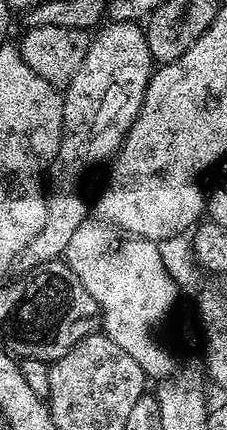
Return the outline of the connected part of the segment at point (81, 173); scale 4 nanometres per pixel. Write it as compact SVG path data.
M112 22L100 25L94 31L89 52L85 52L85 60L81 60L81 68L77 68L77 76L62 91L63 96L63 139L57 159L55 179L50 179L45 190L45 228L29 240L25 252L21 252L17 266L20 271L32 270L46 262L62 259L69 248L69 239L77 233L83 222L89 218L89 202L83 199L83 189L87 186L87 177L94 166L110 163L119 152L119 147L127 139L129 128L137 120L147 85L153 73L153 63L147 35L144 27L138 22Z

